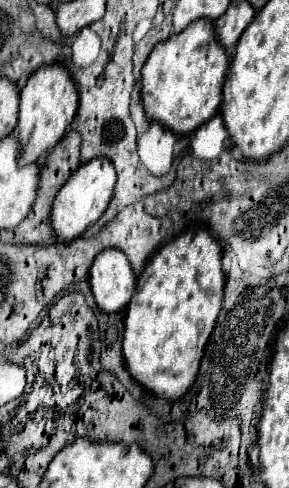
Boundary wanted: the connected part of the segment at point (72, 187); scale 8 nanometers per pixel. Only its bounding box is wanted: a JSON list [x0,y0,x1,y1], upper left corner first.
[51,158,115,242]

